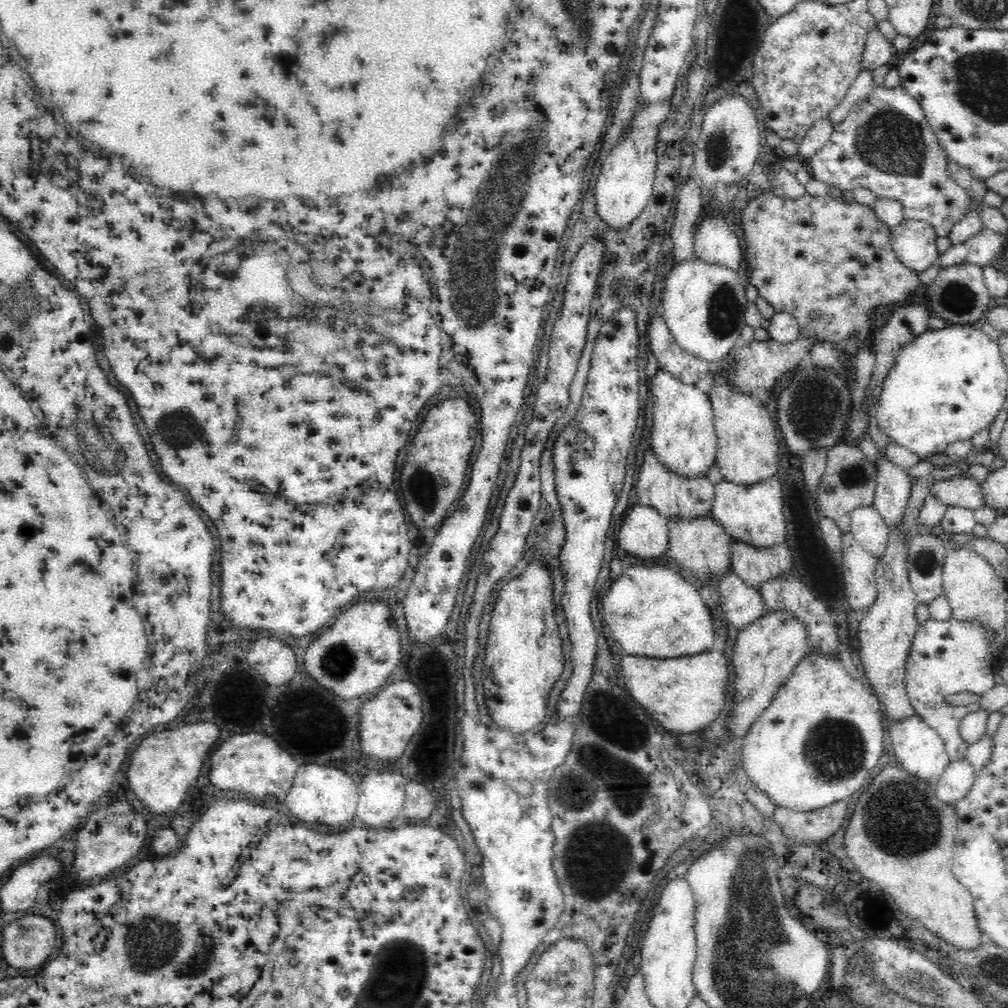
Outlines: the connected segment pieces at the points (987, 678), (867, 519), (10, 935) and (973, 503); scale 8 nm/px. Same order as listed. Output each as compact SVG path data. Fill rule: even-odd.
M931 618L920 623L916 629L905 672L907 695L915 713L944 739L951 761L965 758L968 748L968 743L958 736L958 722L962 716L976 712L981 705L952 706L944 698L960 692L972 692L981 697L989 691L995 685L994 676L1005 660L1004 655L995 652L996 649L993 634L983 626L983 622L977 620L949 618L937 621Z
M872 504L851 512L851 533L864 550L879 558L887 549L889 526Z
M28 914L4 926L2 954L14 968L38 968L56 948L56 928L46 916Z
M966 474L937 481L932 484L930 492L947 506L960 506L970 510L986 507L981 483Z

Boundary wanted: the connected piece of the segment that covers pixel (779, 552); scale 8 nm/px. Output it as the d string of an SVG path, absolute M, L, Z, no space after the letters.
M732 538L730 564L733 571L750 586L760 587L762 582L792 570L790 549L785 541L770 548L758 548L749 542Z

